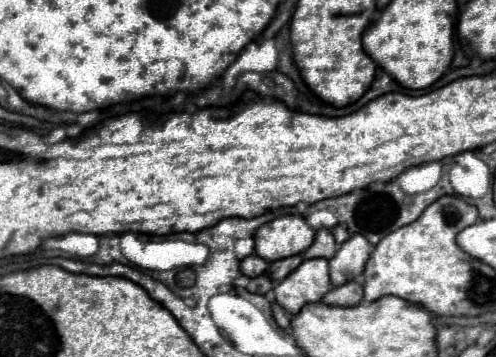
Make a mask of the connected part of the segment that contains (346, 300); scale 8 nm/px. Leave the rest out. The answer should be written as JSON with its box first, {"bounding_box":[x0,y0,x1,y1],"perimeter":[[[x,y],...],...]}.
{"bounding_box":[322,282,362,306],"perimeter":[[[346,282],[344,286],[330,290],[322,302],[328,306],[358,306],[362,302],[362,284]]]}

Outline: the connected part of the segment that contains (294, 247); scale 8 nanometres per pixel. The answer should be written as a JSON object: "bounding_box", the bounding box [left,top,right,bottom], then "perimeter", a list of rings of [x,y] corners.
{"bounding_box":[254,216,316,262],"perimeter":[[[282,216],[258,228],[258,234],[254,234],[256,254],[268,262],[304,254],[312,246],[314,236],[316,232],[304,218]]]}

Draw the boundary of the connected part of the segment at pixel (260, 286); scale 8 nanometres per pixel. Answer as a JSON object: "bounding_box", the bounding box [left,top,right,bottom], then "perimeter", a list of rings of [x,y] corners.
{"bounding_box":[246,274,274,294],"perimeter":[[[262,274],[258,278],[252,278],[250,284],[246,286],[246,290],[252,292],[252,294],[266,294],[272,286],[274,286],[274,282],[270,282],[270,276],[268,274]]]}

